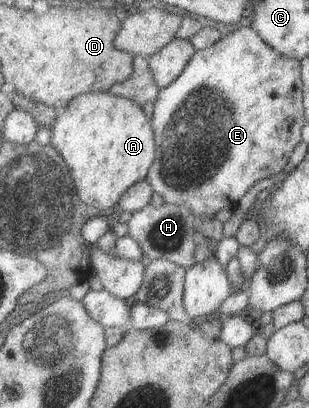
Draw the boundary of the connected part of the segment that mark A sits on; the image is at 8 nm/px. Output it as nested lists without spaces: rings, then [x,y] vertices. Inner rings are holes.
[[[94,91],[76,96],[70,102],[70,106],[60,111],[50,131],[50,144],[62,153],[72,168],[76,194],[82,202],[98,210],[116,208],[130,187],[149,176],[150,169],[157,159],[158,145],[153,121],[148,119],[142,105],[111,91]]]

